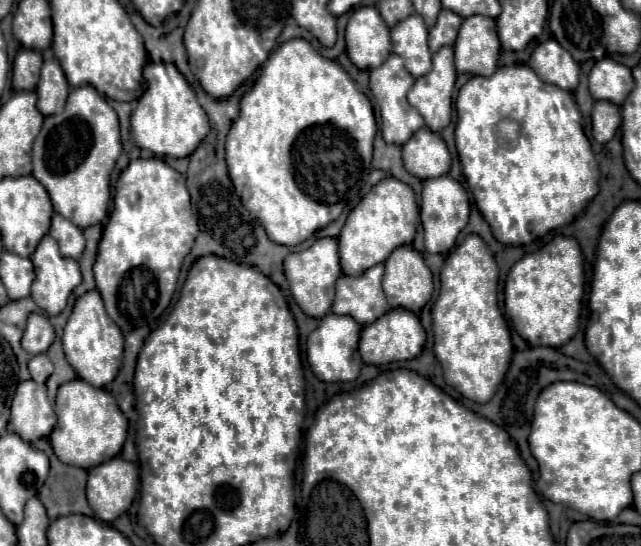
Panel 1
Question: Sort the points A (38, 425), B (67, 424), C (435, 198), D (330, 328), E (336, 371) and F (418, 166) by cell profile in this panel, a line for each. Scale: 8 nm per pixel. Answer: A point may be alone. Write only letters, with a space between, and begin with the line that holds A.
A
B
C
D E
F

